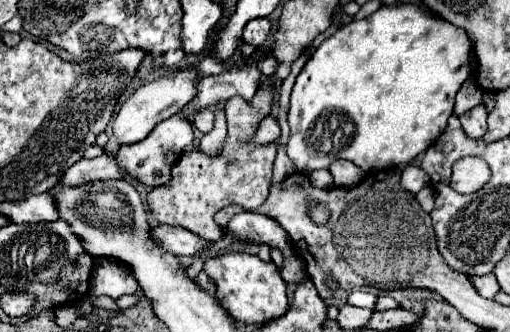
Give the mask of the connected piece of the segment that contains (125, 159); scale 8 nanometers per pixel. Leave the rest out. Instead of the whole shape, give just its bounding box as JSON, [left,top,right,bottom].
[116,115,194,187]

